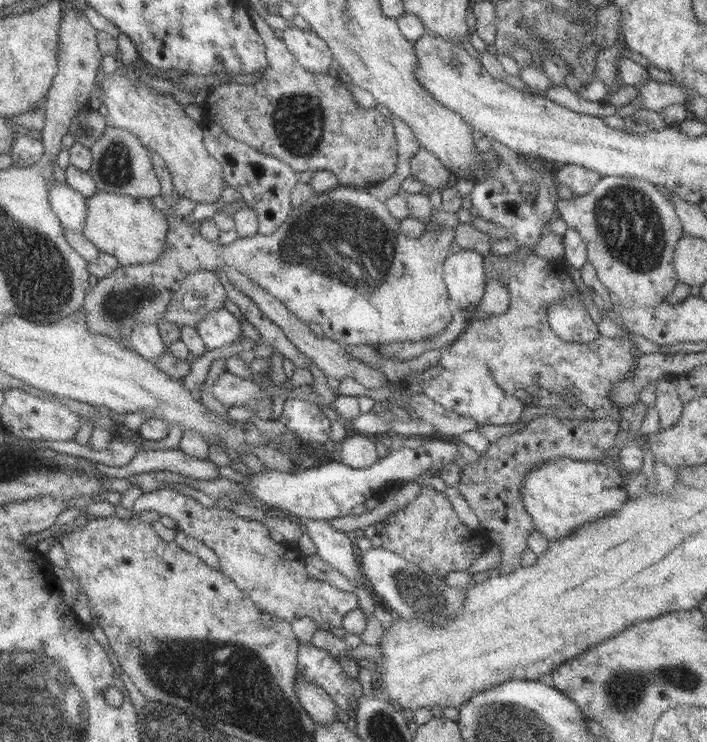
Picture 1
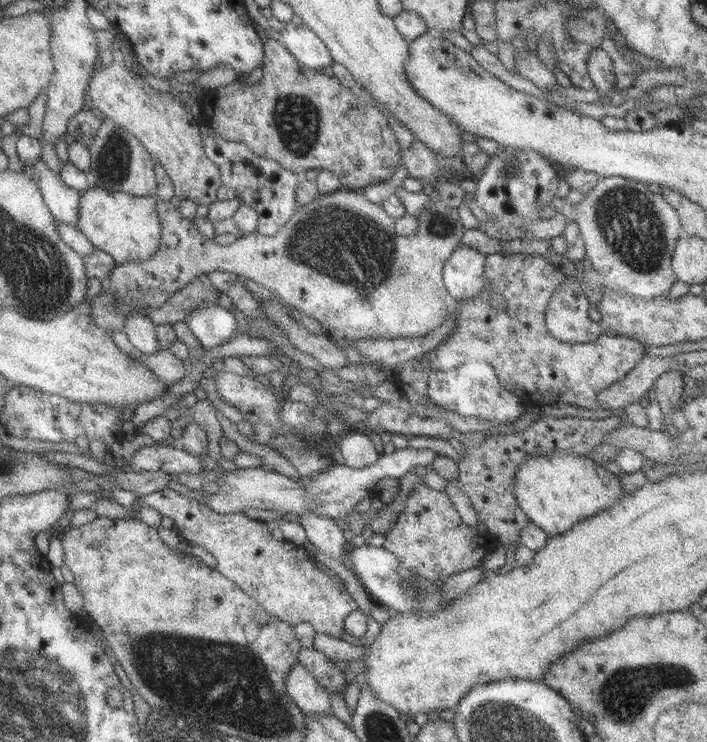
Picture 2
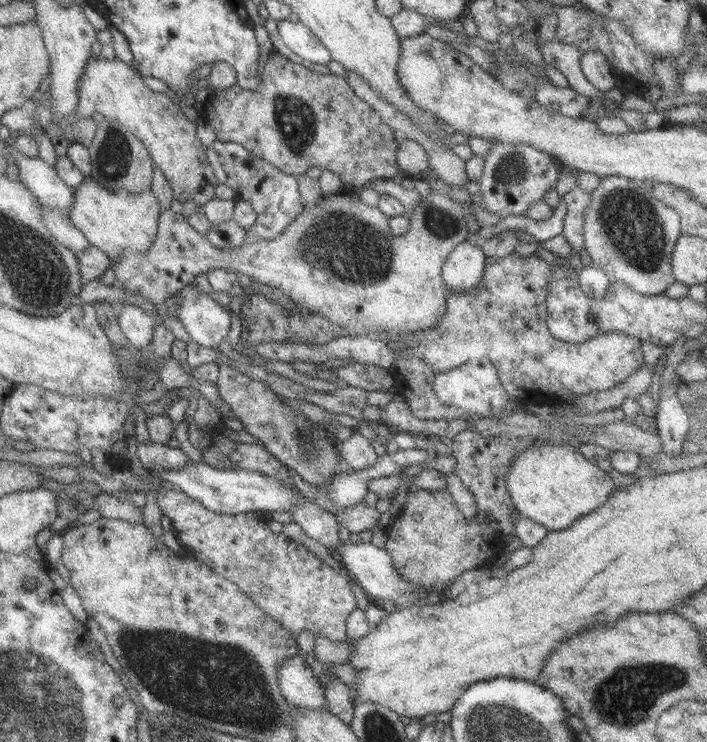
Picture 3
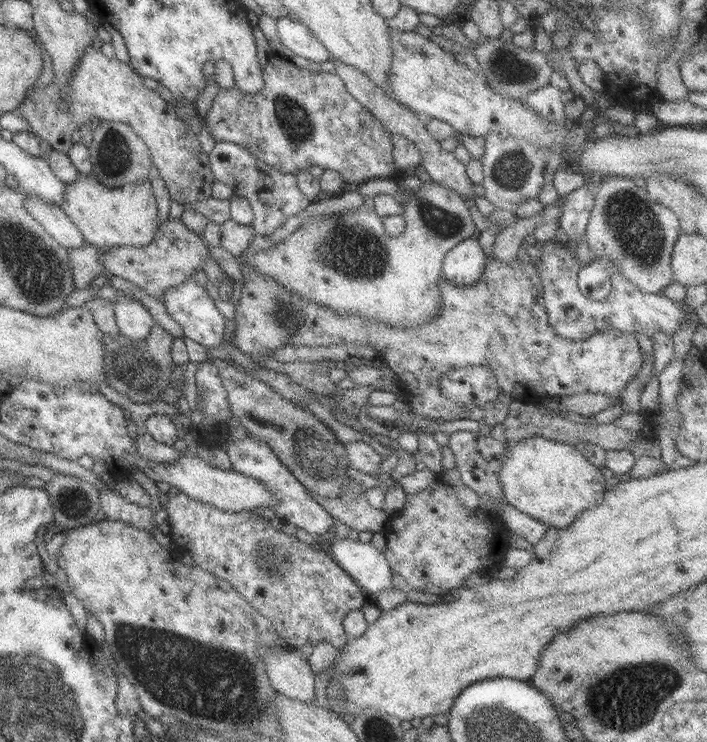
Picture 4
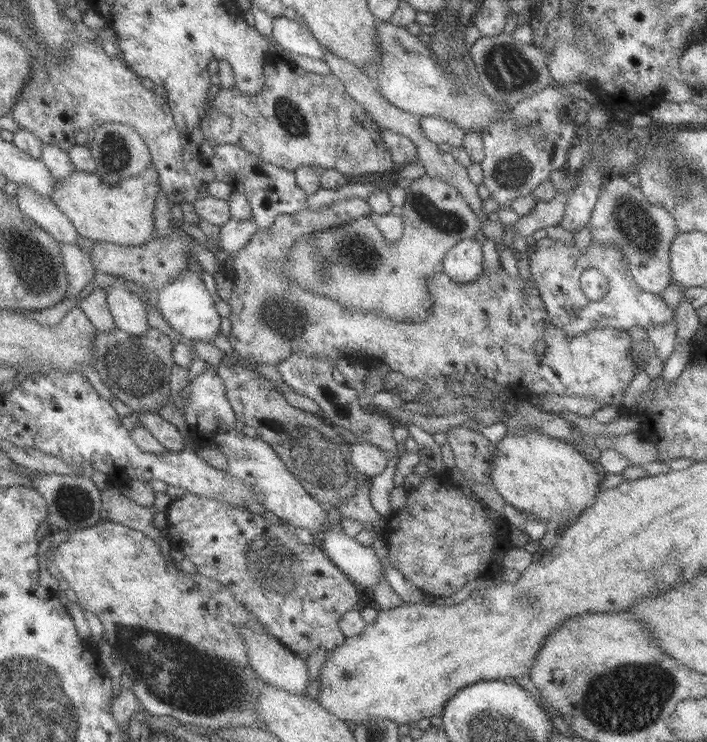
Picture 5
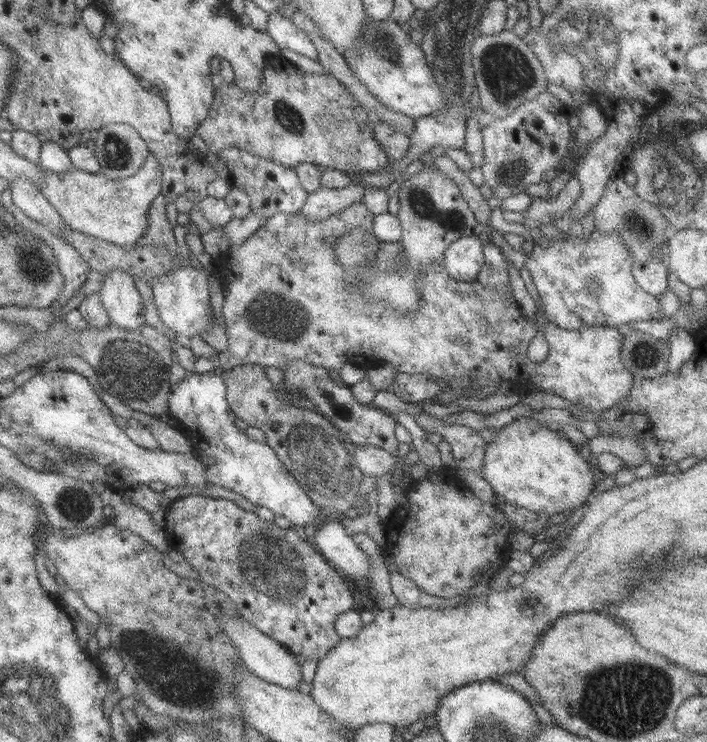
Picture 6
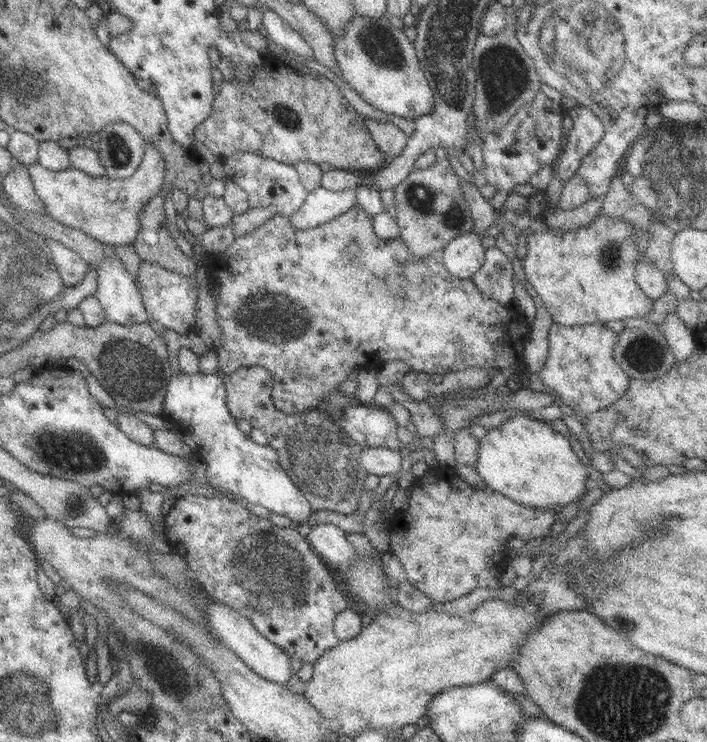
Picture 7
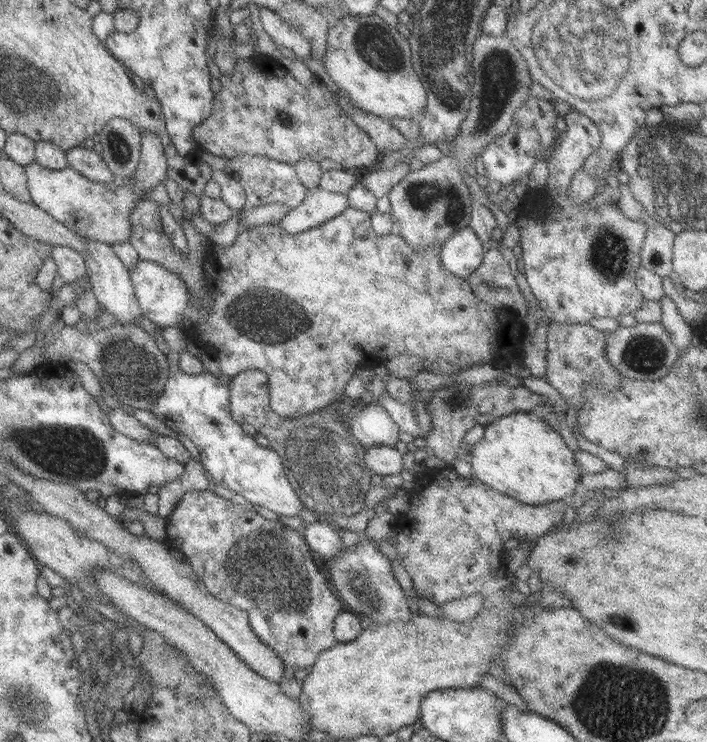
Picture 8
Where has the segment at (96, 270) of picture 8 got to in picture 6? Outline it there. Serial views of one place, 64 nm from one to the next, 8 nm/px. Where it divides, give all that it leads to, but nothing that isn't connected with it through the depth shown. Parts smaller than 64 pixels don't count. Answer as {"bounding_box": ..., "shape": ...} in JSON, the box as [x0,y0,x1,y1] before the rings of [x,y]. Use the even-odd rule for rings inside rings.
{"bounding_box":[99,269,146,330],"shape":[[[124,269],[104,274],[99,295],[112,323],[128,330],[146,325],[146,306],[134,279]]]}

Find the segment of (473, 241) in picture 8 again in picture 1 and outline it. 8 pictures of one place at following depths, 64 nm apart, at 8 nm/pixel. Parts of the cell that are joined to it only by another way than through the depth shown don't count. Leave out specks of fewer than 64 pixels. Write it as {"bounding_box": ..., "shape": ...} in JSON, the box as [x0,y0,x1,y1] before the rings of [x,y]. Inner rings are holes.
{"bounding_box":[443,248,487,311],"shape":[[[455,248],[445,260],[443,279],[449,298],[465,311],[478,306],[487,287],[485,258],[479,252]]]}

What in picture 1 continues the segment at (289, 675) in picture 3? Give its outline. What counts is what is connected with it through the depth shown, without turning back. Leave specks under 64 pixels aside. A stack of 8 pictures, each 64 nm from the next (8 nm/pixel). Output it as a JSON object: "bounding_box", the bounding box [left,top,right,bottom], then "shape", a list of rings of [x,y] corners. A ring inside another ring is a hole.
{"bounding_box":[295,672,337,724],"shape":[[[300,672],[295,676],[295,691],[299,703],[316,724],[333,723],[337,719],[337,706],[331,696],[321,686],[305,681]]]}

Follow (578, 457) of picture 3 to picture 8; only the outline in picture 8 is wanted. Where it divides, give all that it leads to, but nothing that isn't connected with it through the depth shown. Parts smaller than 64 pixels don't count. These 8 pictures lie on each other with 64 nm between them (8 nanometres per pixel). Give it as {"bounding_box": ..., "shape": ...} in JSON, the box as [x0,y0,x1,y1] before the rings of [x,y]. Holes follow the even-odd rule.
{"bounding_box":[470,411,584,505],"shape":[[[526,411],[516,412],[495,419],[484,427],[484,435],[471,450],[470,462],[474,477],[488,487],[503,492],[520,502],[535,505],[564,500],[582,491],[580,480],[584,472],[575,463],[575,452],[564,443],[558,429],[554,429],[540,416]]]}

